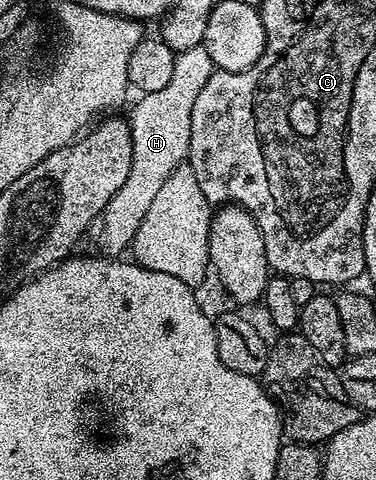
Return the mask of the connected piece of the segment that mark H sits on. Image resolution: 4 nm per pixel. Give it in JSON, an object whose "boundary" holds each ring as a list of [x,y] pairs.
{"boundary":[[[203,45],[179,52],[167,86],[161,90],[143,93],[131,114],[128,114],[132,140],[131,170],[126,176],[126,182],[102,211],[98,226],[101,230],[97,251],[105,259],[117,259],[131,247],[133,236],[147,210],[150,210],[155,195],[173,170],[187,161],[191,111],[194,110],[195,99],[215,71]]]}

